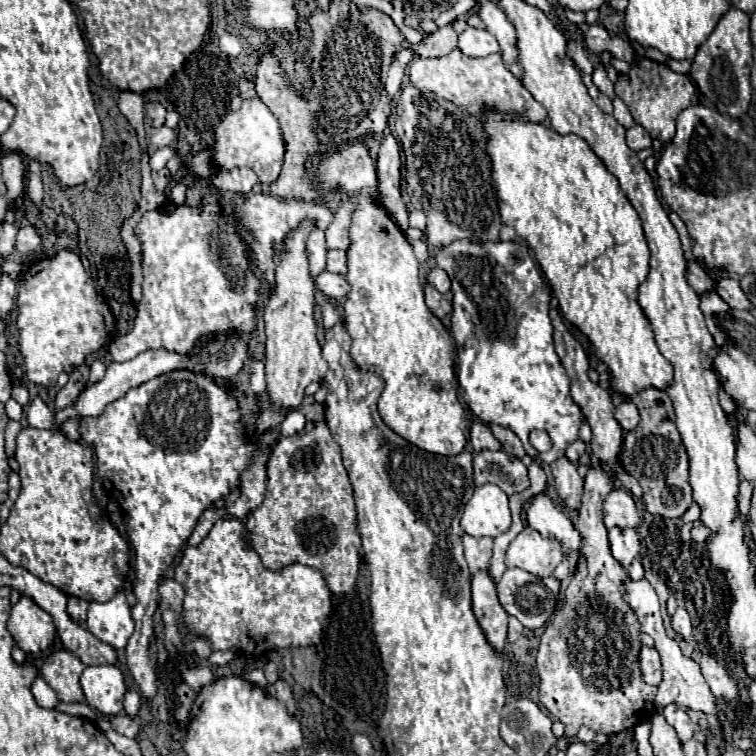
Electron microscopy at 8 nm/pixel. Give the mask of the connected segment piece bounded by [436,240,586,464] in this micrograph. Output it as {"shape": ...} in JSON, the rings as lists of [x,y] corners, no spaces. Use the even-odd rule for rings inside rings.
{"shape":[[[456,240],[438,252],[436,266],[446,270],[452,280],[452,334],[458,348],[458,384],[468,408],[482,422],[494,422],[516,432],[526,448],[526,454],[530,454],[534,460],[550,464],[562,458],[564,450],[578,440],[578,430],[586,418],[570,396],[570,378],[554,352],[552,322],[548,316],[552,290],[542,272],[534,266],[528,246],[524,242],[498,242],[494,244],[492,258],[484,244],[476,240]],[[532,430],[546,430],[552,438],[552,450],[546,454],[534,450],[534,446],[528,442]]]}

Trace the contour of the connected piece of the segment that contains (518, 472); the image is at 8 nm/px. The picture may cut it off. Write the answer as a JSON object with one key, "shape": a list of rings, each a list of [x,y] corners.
{"shape":[[[504,450],[476,452],[474,454],[474,480],[476,484],[492,482],[500,486],[508,496],[514,496],[530,486],[528,468],[512,454],[506,454]]]}

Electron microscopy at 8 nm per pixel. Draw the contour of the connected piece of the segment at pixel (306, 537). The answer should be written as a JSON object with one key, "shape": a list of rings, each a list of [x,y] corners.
{"shape":[[[326,422],[312,424],[312,432],[306,436],[302,446],[298,444],[298,434],[278,440],[268,460],[264,502],[246,516],[246,528],[246,542],[260,554],[266,568],[282,570],[288,564],[306,564],[326,576],[326,582],[334,594],[352,592],[360,572],[360,534],[356,532],[354,494],[346,468],[342,466],[340,446],[334,442]]]}

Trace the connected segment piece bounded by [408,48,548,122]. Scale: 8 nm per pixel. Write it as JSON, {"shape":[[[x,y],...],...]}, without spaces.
{"shape":[[[454,48],[450,54],[442,58],[414,58],[410,62],[410,82],[420,90],[430,90],[438,94],[444,100],[454,102],[456,106],[468,110],[470,114],[478,114],[480,108],[492,106],[504,112],[518,112],[524,120],[530,122],[544,122],[546,120],[546,108],[538,104],[532,94],[522,86],[520,78],[510,74],[506,68],[502,54],[490,54],[486,58],[472,58],[462,54],[458,48]]]}

